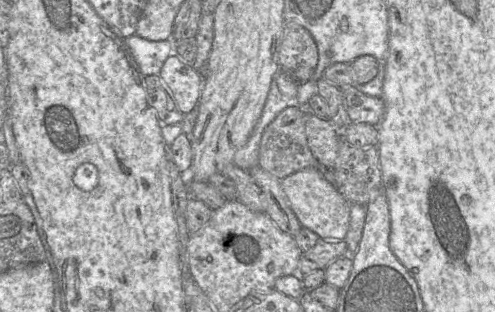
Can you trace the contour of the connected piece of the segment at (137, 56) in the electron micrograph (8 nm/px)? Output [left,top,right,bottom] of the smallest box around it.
[124,34,177,76]

